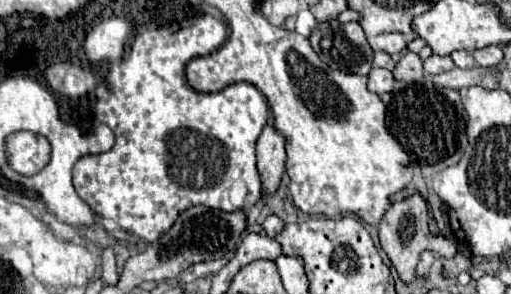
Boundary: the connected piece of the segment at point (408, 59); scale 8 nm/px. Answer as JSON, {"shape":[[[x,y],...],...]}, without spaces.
{"shape":[[[405,52],[403,56],[399,56],[399,62],[393,74],[397,80],[405,80],[405,82],[417,80],[423,76],[423,60],[415,52]]]}

